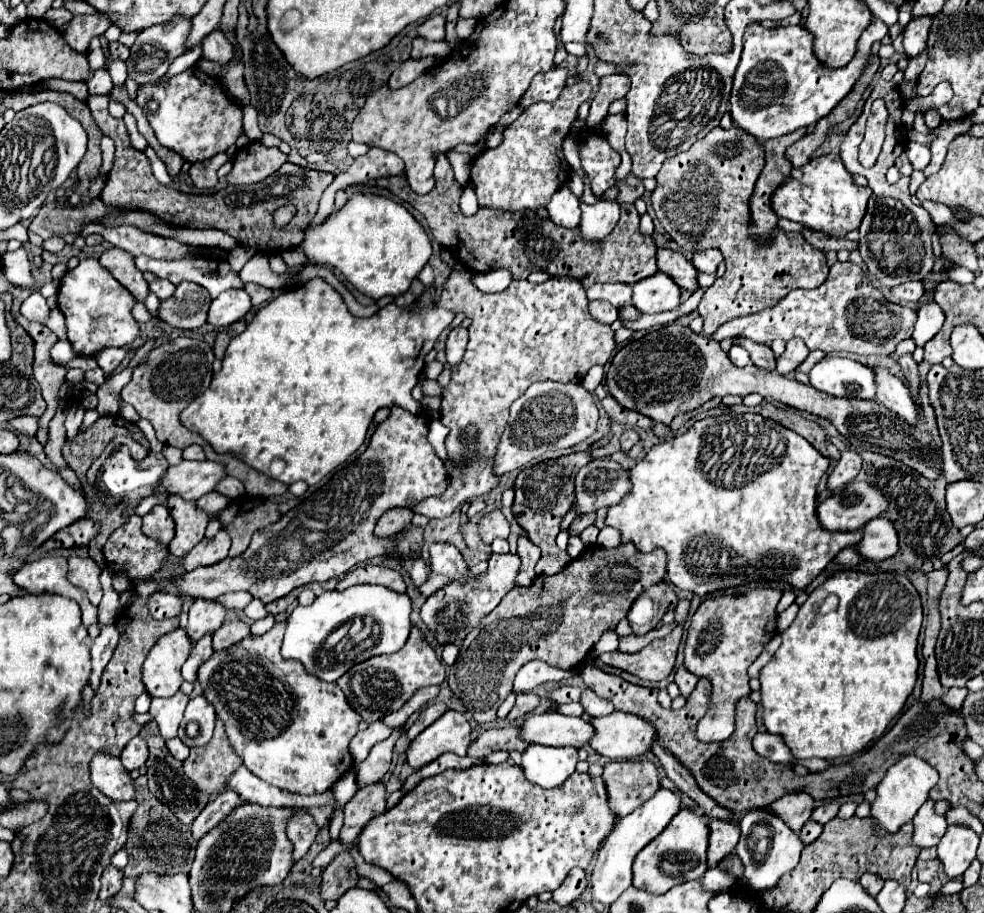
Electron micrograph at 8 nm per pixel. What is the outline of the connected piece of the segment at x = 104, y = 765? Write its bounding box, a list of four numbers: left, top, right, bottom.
[91,754,135,802]

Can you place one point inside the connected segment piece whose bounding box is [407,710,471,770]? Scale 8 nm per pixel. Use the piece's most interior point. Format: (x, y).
(450, 733)

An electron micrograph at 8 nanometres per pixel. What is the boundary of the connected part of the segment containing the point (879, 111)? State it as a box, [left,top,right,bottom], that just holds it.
[859,100,888,166]

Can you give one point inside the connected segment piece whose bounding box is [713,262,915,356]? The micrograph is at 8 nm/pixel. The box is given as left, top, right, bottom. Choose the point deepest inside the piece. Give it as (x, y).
(846, 313)

